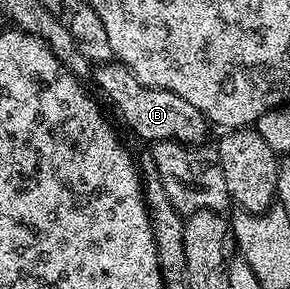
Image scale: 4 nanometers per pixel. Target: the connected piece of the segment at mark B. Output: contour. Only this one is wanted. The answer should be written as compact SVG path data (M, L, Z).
M119 62L95 65L91 69L90 76L91 79L96 79L97 86L108 95L108 100L116 107L116 112L120 115L121 122L134 135L141 136L142 139L148 140L147 142L175 140L178 144L189 146L200 146L205 143L204 139L207 138L208 131L210 131L208 119L198 110L194 110L194 106L190 106L190 102L185 102L183 98L178 98L178 94L174 94L170 90L158 90L150 86L142 86L142 82L138 82L138 78L134 78L132 71Z

